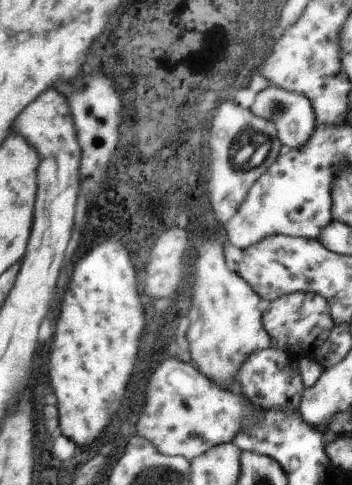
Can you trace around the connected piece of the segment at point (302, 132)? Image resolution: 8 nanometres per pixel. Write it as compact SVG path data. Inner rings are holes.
M269 86L257 94L251 110L275 124L283 150L301 150L315 132L315 112L303 94Z

